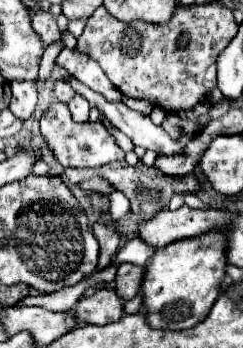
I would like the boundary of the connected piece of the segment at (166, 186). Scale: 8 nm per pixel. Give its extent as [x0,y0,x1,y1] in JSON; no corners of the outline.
[62,161,198,213]

